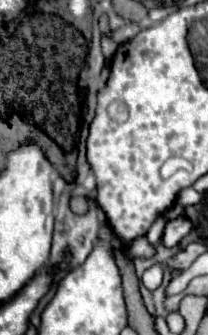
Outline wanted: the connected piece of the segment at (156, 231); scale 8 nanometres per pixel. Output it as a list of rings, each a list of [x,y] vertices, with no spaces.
[[[160,216],[160,218],[156,218],[156,222],[152,224],[152,228],[148,230],[148,240],[150,242],[156,242],[156,244],[160,244],[160,238],[162,238],[162,230],[164,230],[164,226],[166,226],[166,218],[164,216]]]

